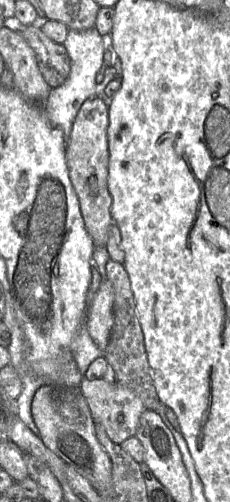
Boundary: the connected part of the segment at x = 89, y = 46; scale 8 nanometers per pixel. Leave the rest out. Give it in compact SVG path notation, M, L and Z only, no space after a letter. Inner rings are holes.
M95 28L85 31L69 30L62 45L70 58L70 74L62 85L51 89L44 112L49 122L62 131L66 145L73 121L85 100L92 96L100 96L108 109L113 98L108 98L103 90L114 79L115 71L104 63L104 37Z

